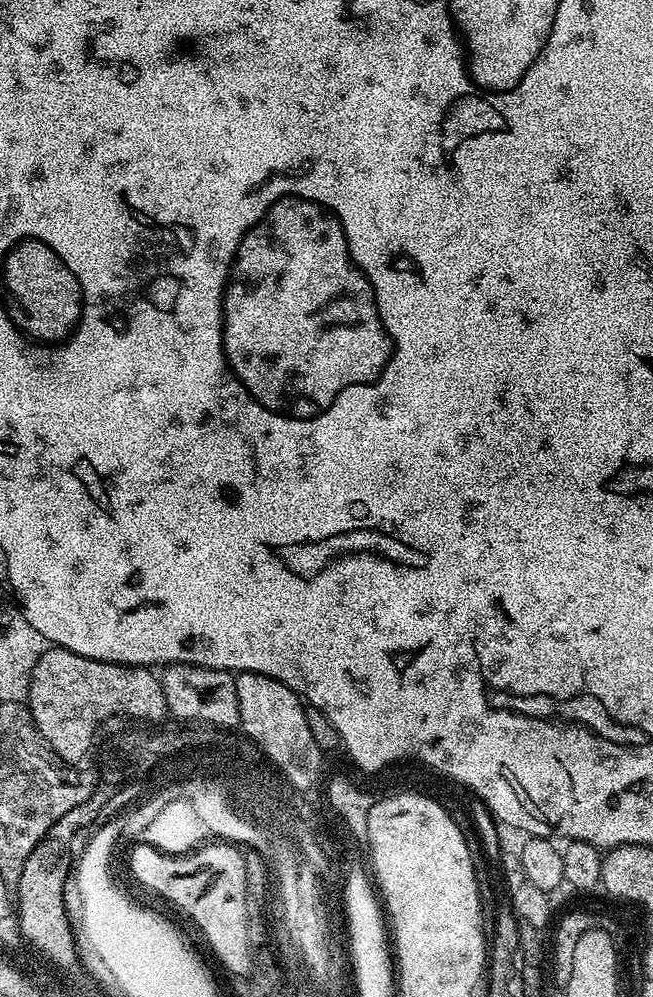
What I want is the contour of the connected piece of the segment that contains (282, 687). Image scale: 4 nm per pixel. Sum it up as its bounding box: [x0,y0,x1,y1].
[236,672,322,784]

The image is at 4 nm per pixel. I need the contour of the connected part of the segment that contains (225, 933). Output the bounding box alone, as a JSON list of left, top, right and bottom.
[128,842,252,978]

